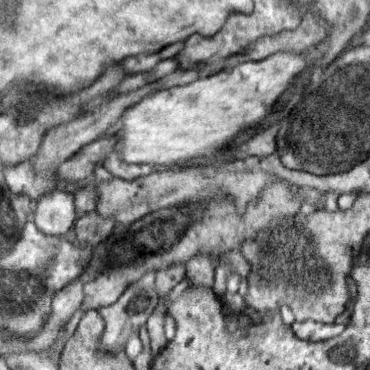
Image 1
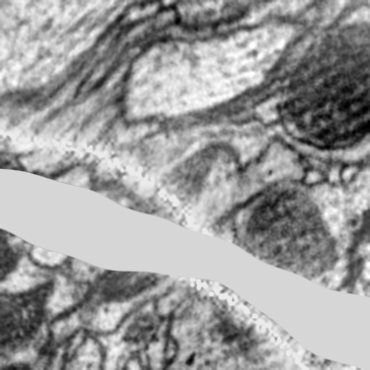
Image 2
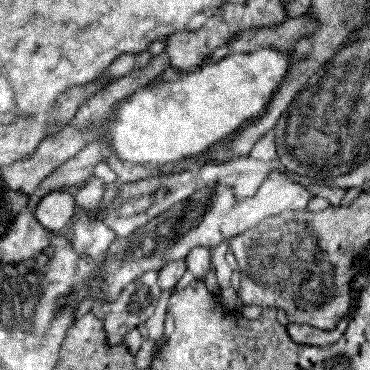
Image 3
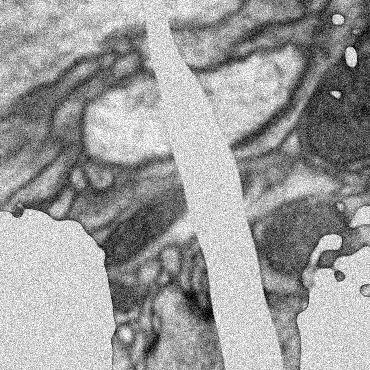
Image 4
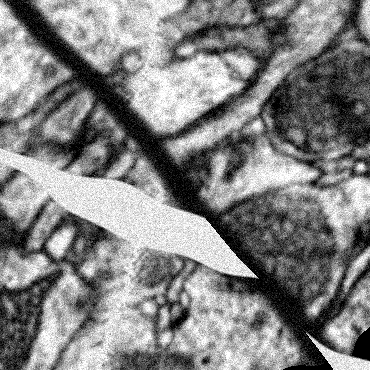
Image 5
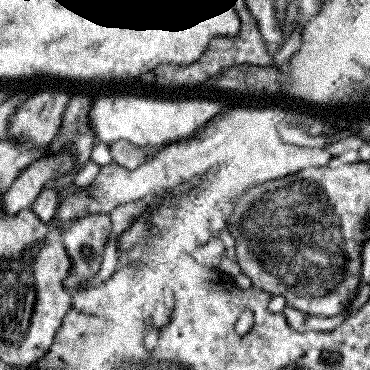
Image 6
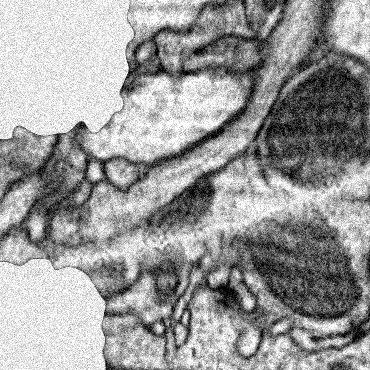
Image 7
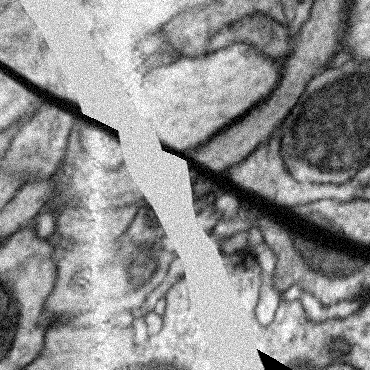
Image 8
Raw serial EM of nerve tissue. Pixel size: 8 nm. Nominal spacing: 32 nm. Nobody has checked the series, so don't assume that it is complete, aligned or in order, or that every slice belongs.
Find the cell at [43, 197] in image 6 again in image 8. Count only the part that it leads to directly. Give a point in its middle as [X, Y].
[46, 227]

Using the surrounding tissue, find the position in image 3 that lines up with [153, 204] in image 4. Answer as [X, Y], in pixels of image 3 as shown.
[188, 198]

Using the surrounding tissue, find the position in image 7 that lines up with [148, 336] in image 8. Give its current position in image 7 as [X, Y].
[176, 345]

